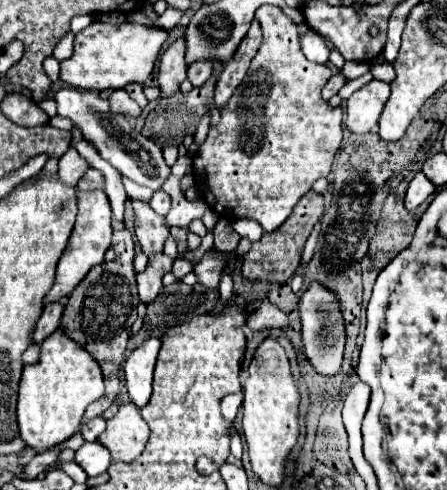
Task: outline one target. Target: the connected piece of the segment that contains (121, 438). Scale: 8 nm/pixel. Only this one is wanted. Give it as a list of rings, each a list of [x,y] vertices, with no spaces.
[[[132,402],[122,404],[118,414],[106,422],[106,430],[98,436],[98,442],[110,450],[112,460],[124,462],[136,460],[142,454],[146,440],[148,424]]]

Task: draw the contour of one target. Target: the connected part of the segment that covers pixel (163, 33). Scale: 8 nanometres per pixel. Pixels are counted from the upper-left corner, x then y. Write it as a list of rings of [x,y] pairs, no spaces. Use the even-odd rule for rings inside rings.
[[[96,20],[76,36],[72,58],[60,62],[60,78],[74,88],[86,90],[116,90],[132,82],[144,84],[150,78],[154,62],[166,40],[168,30],[160,26],[146,26],[138,22],[108,24]]]

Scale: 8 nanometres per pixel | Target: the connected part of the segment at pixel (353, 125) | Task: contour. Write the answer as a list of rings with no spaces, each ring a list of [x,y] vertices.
[[[372,80],[348,98],[346,128],[354,134],[378,132],[380,112],[390,96],[390,86],[382,80]]]

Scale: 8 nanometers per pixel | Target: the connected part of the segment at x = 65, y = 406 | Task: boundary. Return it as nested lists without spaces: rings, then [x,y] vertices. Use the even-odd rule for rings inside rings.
[[[60,330],[42,342],[40,360],[26,366],[18,392],[18,428],[20,438],[37,453],[43,453],[66,442],[80,430],[80,420],[88,404],[104,394],[102,372],[96,360],[64,336]]]

